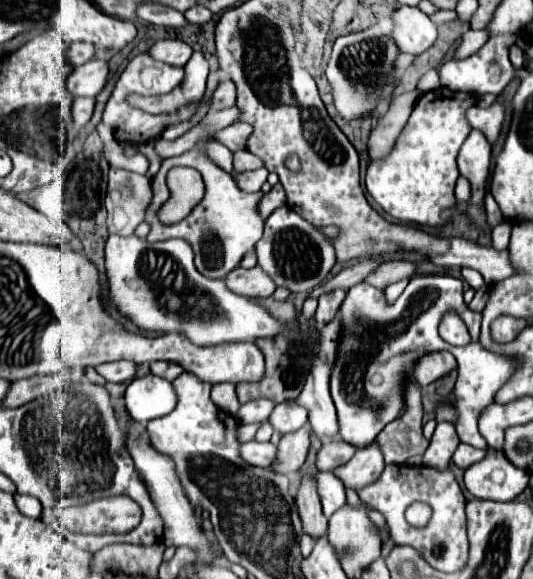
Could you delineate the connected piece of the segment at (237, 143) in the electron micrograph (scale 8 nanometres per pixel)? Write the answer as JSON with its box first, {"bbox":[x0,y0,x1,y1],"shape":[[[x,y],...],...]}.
{"bbox":[216,122,252,152],"shape":[[[234,122],[230,124],[228,128],[220,130],[216,134],[218,142],[222,142],[224,146],[228,146],[232,152],[238,152],[242,148],[246,148],[246,140],[250,138],[252,134],[252,126],[250,124],[244,124],[244,122]]]}

